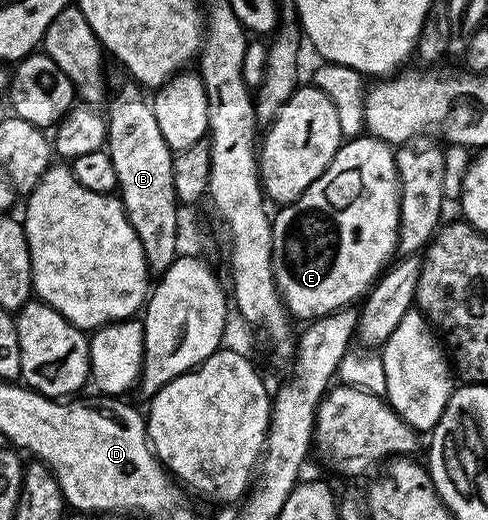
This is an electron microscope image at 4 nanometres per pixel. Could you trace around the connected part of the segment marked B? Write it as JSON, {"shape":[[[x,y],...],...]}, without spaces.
{"shape":[[[130,83],[111,102],[106,102],[106,151],[113,159],[119,184],[117,196],[122,201],[137,239],[145,251],[148,270],[161,275],[177,256],[177,211],[175,199],[175,157],[169,143],[161,136],[157,115],[153,115],[151,101],[139,98],[140,86]]]}

